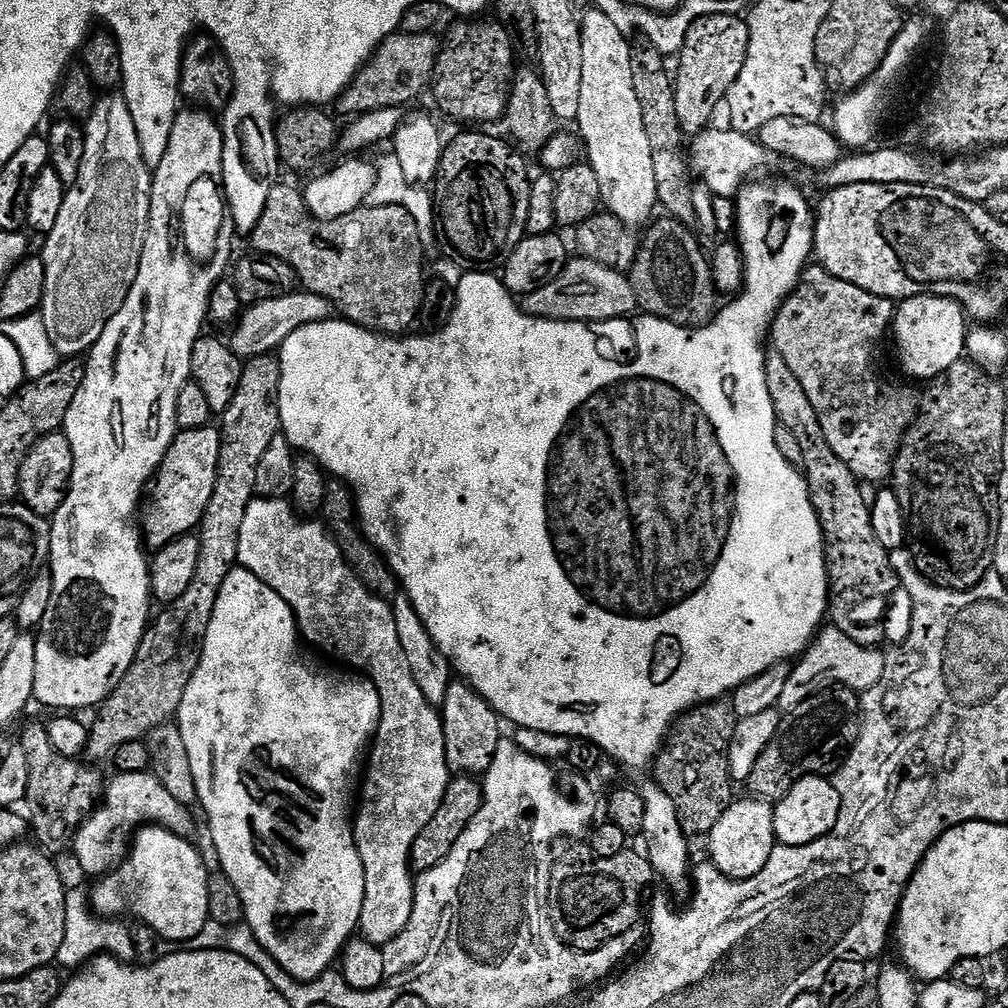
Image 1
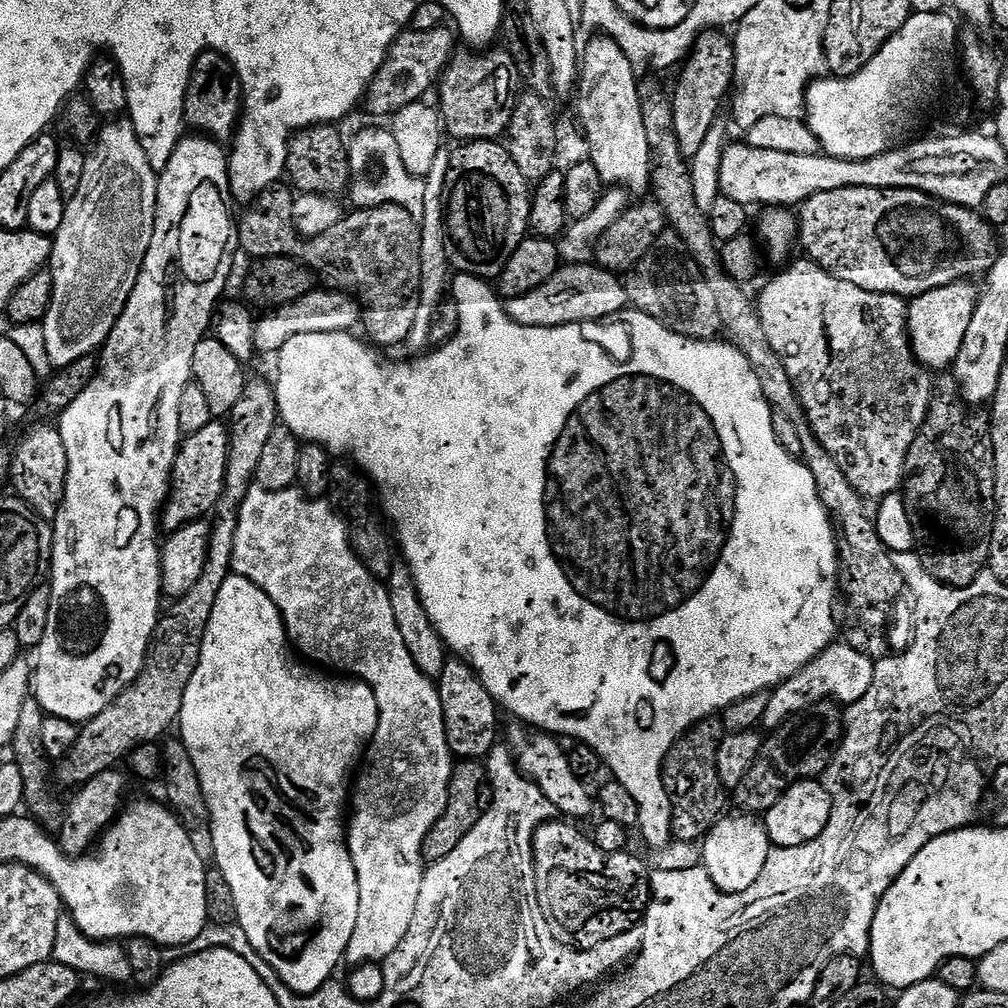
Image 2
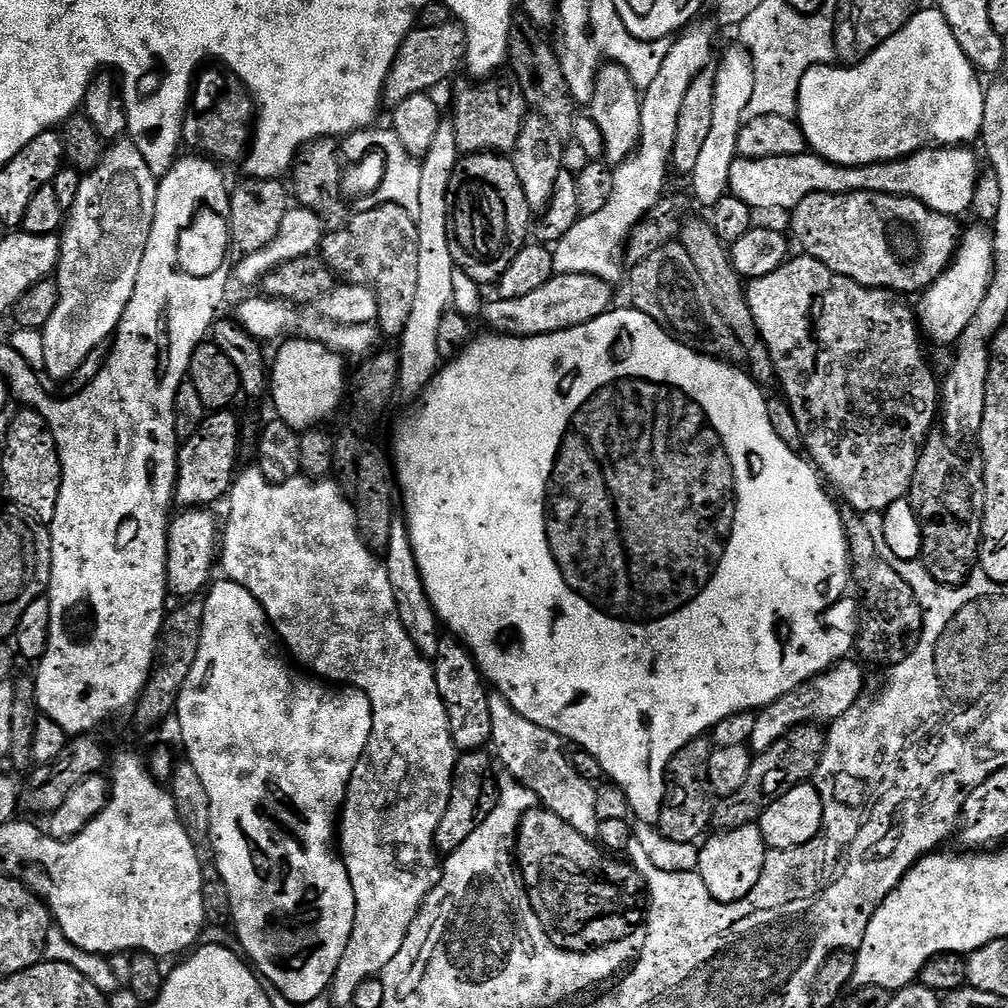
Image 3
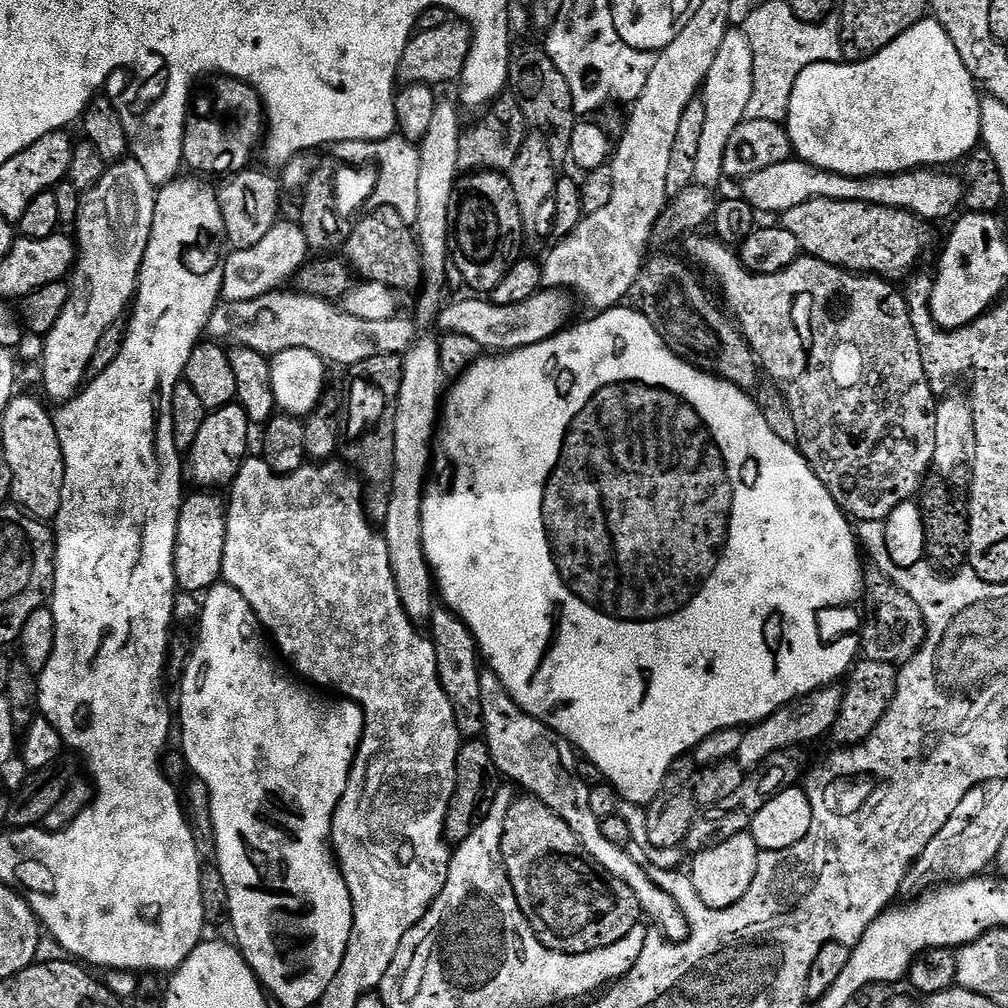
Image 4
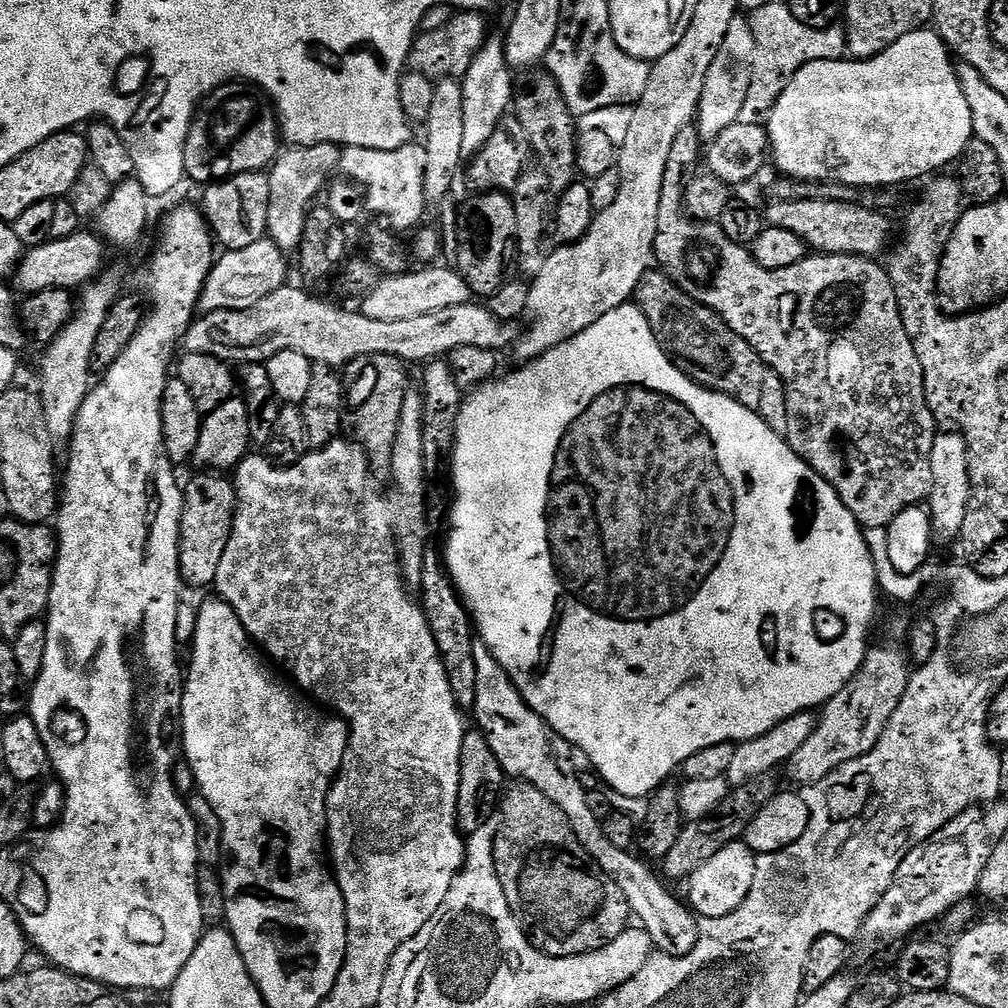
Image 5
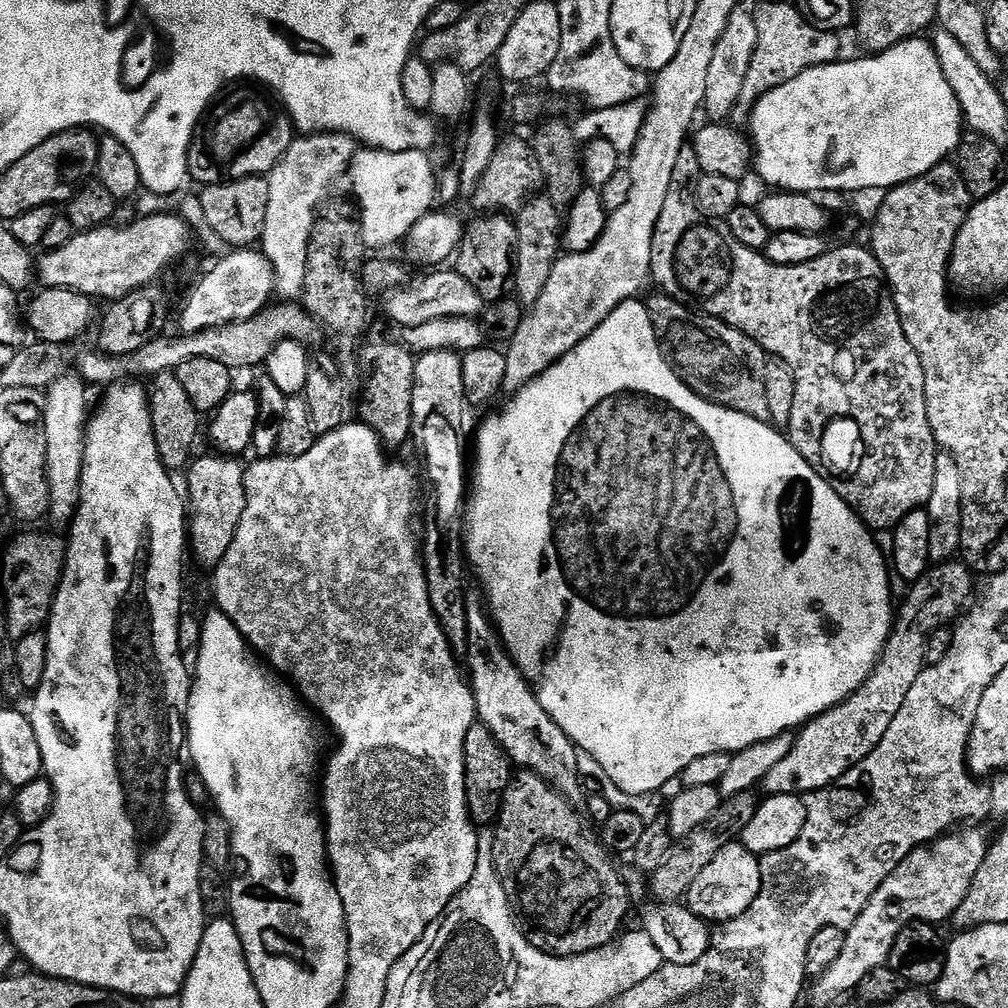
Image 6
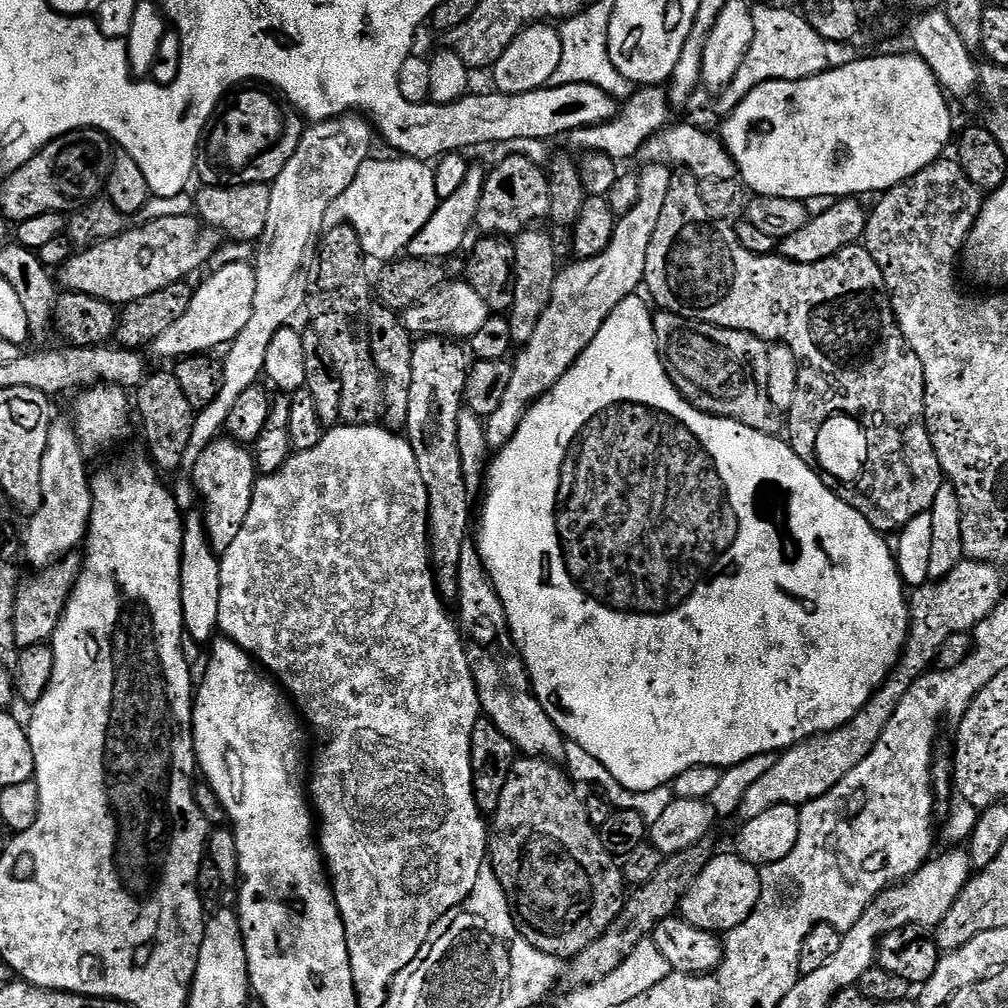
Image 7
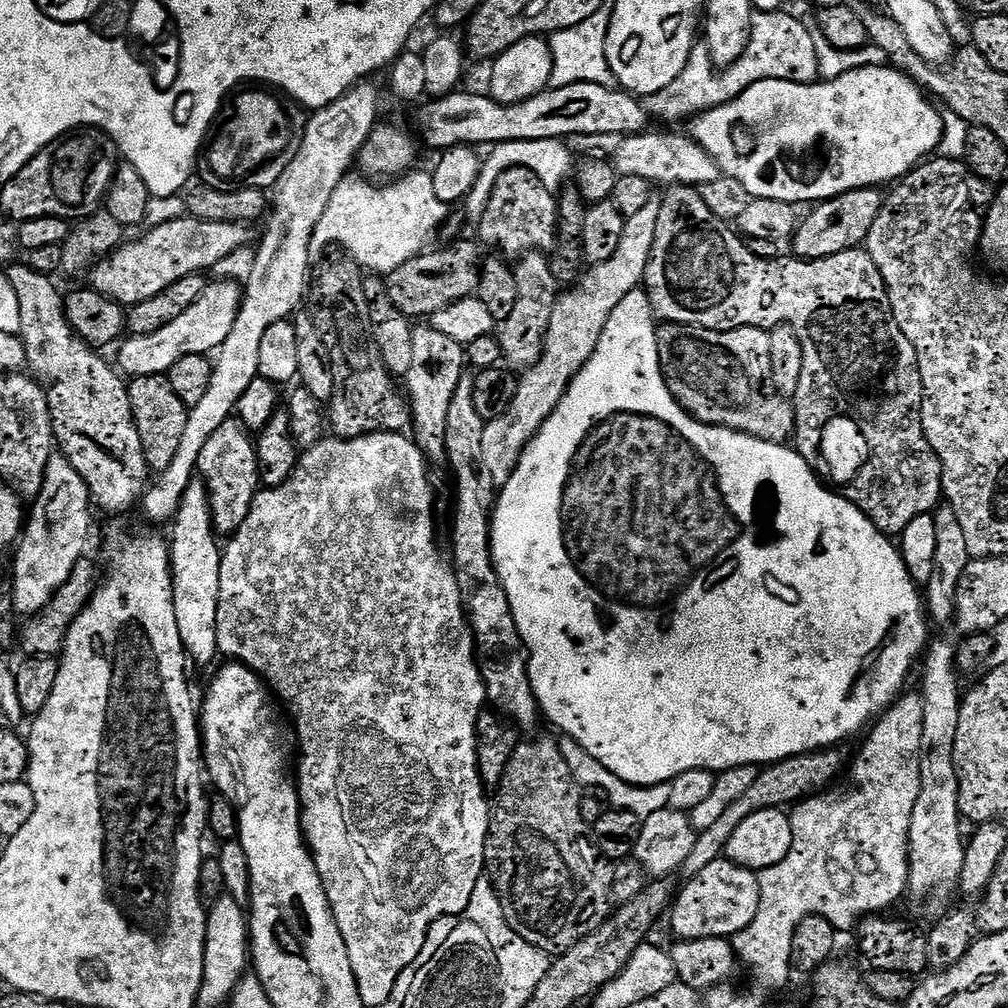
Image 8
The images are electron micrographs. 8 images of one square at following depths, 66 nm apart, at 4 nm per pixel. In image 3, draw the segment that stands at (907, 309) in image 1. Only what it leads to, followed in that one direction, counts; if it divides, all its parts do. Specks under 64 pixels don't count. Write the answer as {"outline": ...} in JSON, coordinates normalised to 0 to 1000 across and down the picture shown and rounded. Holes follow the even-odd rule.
{"outline":[[[968,224],[955,231],[952,245],[940,267],[918,286],[912,295],[911,321],[916,332],[921,333],[929,341],[947,342],[952,332],[962,323],[966,312],[970,312],[970,304],[974,304],[974,296],[978,296],[978,288],[984,279],[986,268],[986,252],[984,251],[985,227],[980,224]]]}

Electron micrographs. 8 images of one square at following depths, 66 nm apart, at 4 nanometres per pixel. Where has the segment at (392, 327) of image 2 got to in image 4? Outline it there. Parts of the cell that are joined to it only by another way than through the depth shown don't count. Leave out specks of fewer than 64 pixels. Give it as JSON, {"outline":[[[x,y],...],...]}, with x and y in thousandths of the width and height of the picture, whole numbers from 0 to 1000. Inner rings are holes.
{"outline":[[[373,208],[369,211],[370,214],[362,218],[352,219],[346,238],[339,245],[344,261],[356,273],[358,270],[362,279],[381,281],[392,288],[414,287],[421,276],[421,265],[417,259],[417,241],[413,238],[410,223],[404,222],[392,209]]]}

